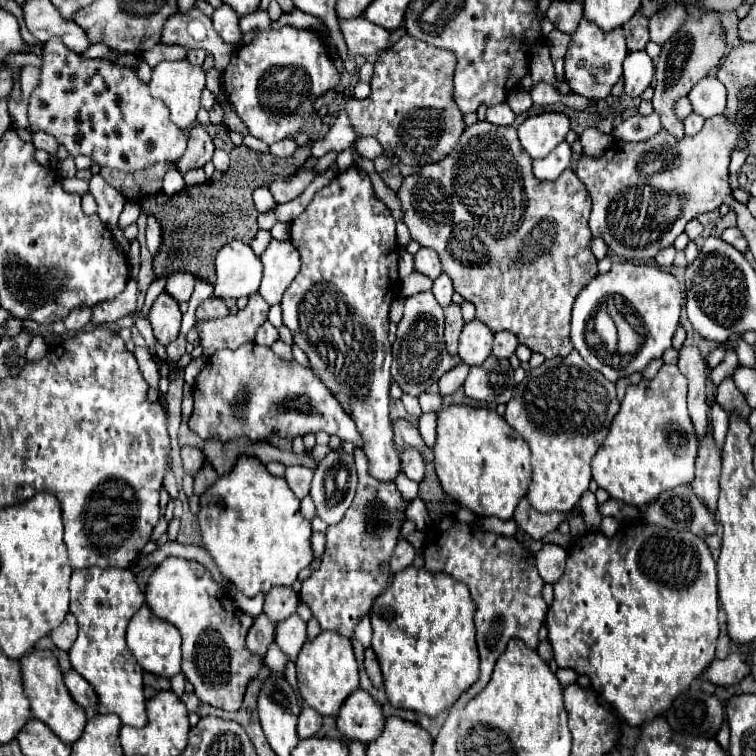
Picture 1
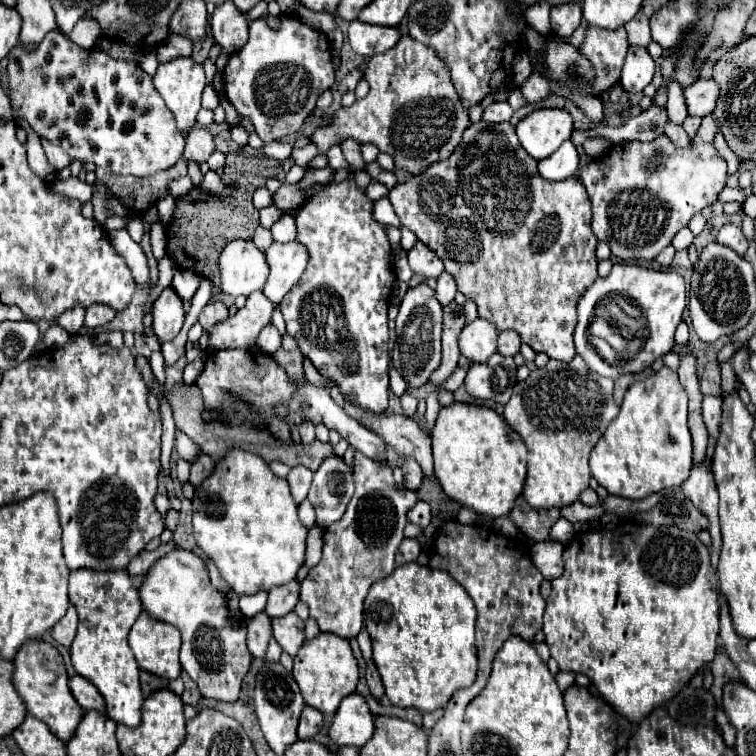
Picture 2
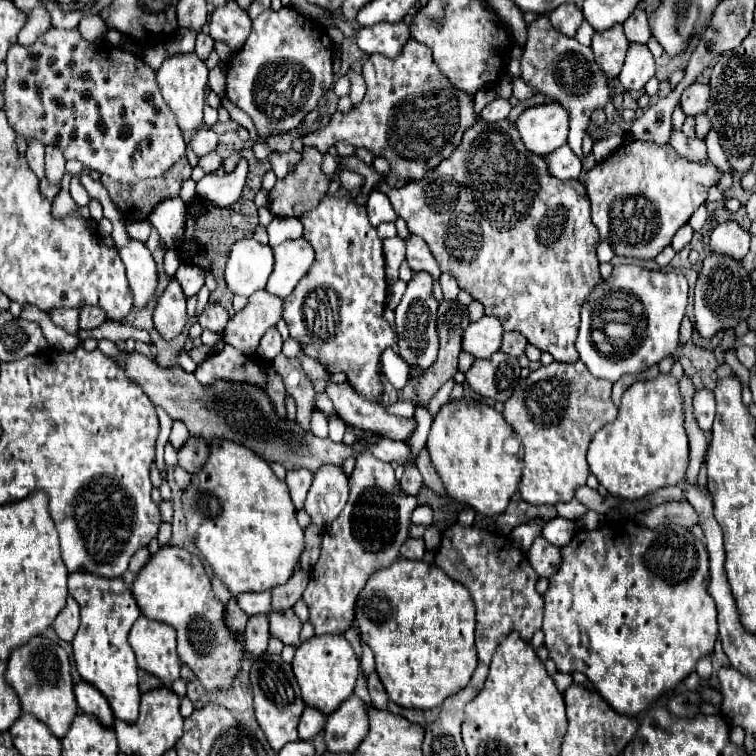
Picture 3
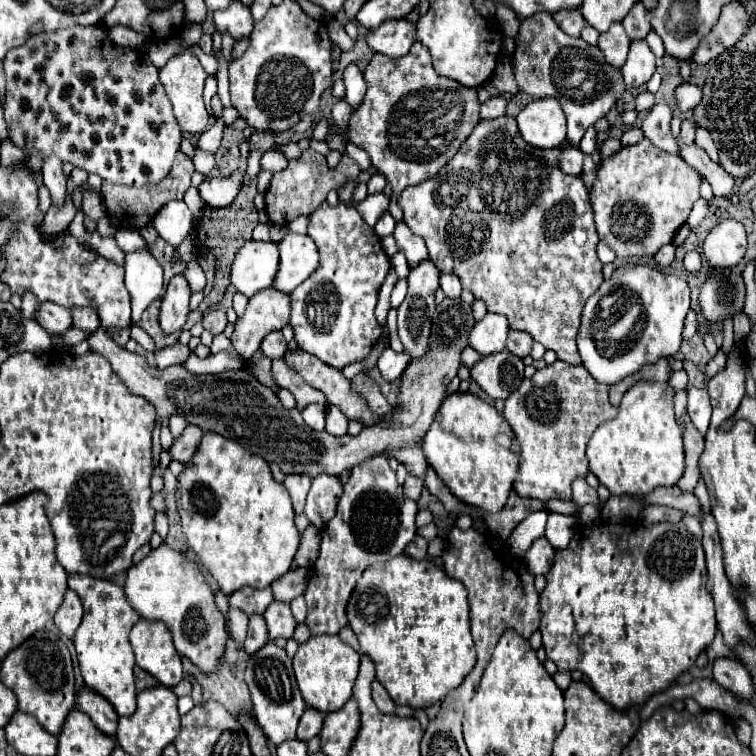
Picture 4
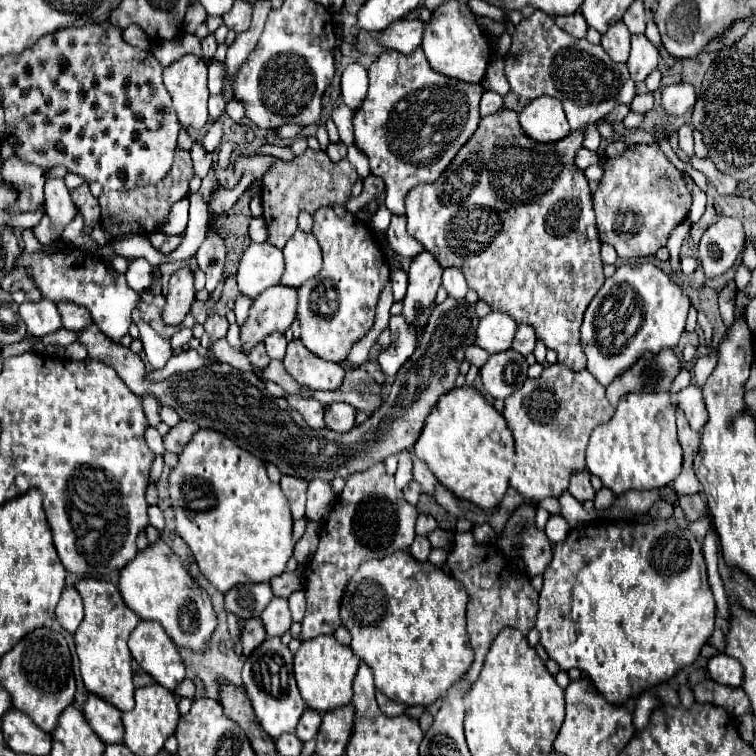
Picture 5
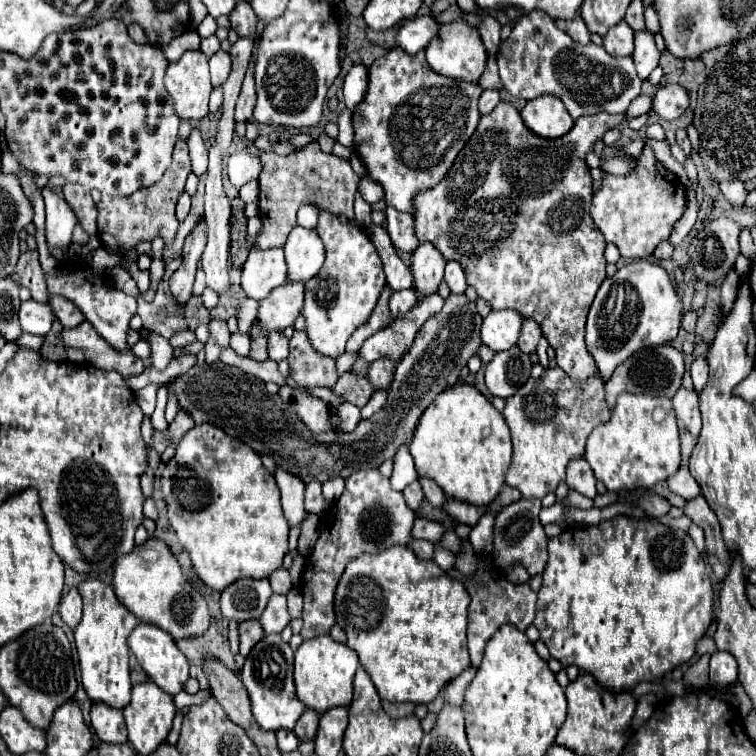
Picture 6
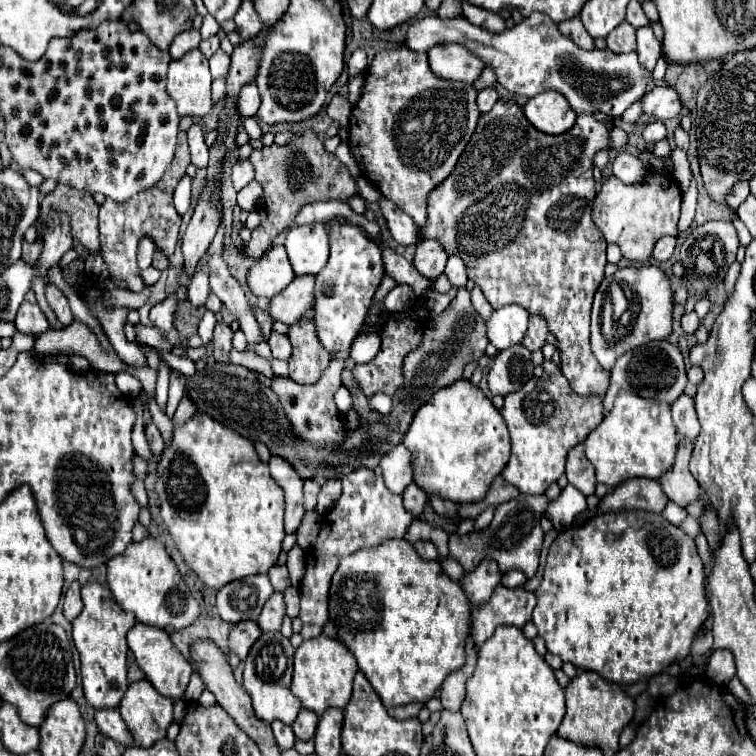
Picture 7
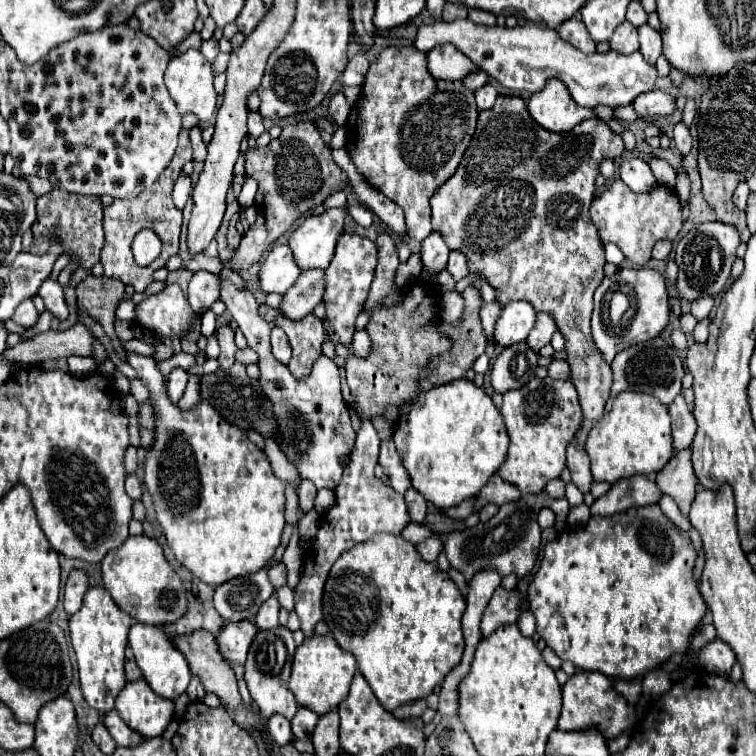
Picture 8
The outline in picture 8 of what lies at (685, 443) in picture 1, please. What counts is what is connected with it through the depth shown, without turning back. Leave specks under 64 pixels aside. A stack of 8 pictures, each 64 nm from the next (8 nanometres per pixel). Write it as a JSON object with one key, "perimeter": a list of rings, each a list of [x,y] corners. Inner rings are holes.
{"perimeter":[[[620,392],[620,396],[614,400],[612,410],[606,412],[602,420],[592,426],[586,440],[586,454],[590,456],[592,474],[598,482],[614,484],[634,474],[658,474],[672,458],[672,430],[668,408],[660,400],[654,400],[654,396],[646,396],[640,392]]]}

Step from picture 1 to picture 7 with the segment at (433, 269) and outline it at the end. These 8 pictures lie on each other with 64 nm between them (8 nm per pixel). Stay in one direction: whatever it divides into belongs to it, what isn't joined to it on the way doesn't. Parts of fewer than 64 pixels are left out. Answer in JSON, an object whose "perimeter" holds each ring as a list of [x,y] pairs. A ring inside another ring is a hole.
{"perimeter":[[[382,198],[380,200],[380,210],[386,218],[386,224],[388,224],[388,230],[392,234],[392,238],[402,244],[402,246],[412,246],[412,244],[418,244],[420,236],[418,236],[418,228],[416,228],[416,222],[404,214],[394,202]]]}

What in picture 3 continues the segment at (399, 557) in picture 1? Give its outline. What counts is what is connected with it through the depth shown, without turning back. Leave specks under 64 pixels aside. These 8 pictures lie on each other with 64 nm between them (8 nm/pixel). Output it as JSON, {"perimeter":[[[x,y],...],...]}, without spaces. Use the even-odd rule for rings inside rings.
{"perimeter":[[[408,538],[402,548],[400,548],[400,558],[406,558],[406,560],[422,560],[426,548],[424,548],[424,542],[422,540],[416,540],[416,538]]]}

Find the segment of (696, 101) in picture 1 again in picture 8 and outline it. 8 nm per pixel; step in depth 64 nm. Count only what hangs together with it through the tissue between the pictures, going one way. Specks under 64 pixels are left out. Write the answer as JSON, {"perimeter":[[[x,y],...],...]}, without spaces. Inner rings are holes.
{"perimeter":[[[650,90],[634,100],[634,110],[640,118],[646,116],[670,116],[676,110],[674,98],[664,90]]]}

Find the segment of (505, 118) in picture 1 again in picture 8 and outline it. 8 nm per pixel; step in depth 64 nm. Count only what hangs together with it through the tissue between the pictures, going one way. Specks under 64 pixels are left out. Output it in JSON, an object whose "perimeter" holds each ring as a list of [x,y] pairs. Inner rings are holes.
{"perimeter":[[[486,84],[482,86],[480,90],[476,90],[476,102],[478,102],[478,110],[488,110],[494,106],[494,100],[496,100],[498,92],[494,90],[494,86]]]}

